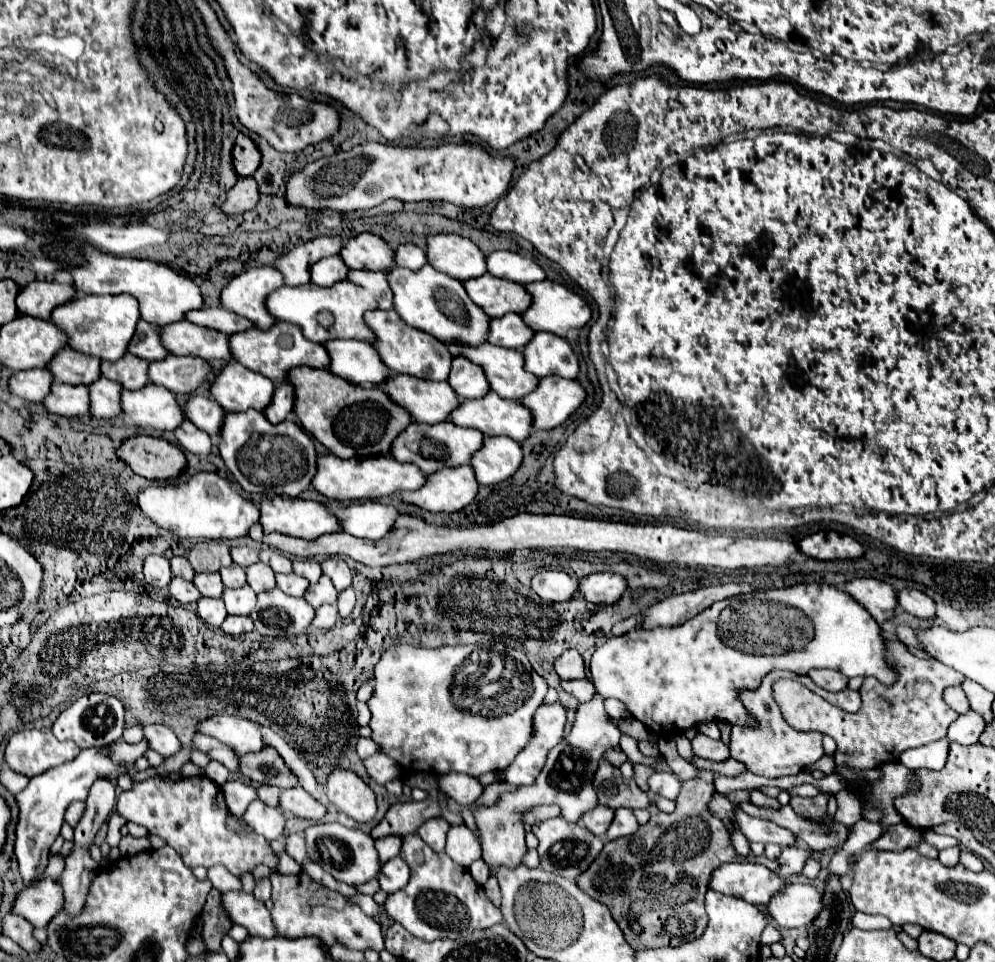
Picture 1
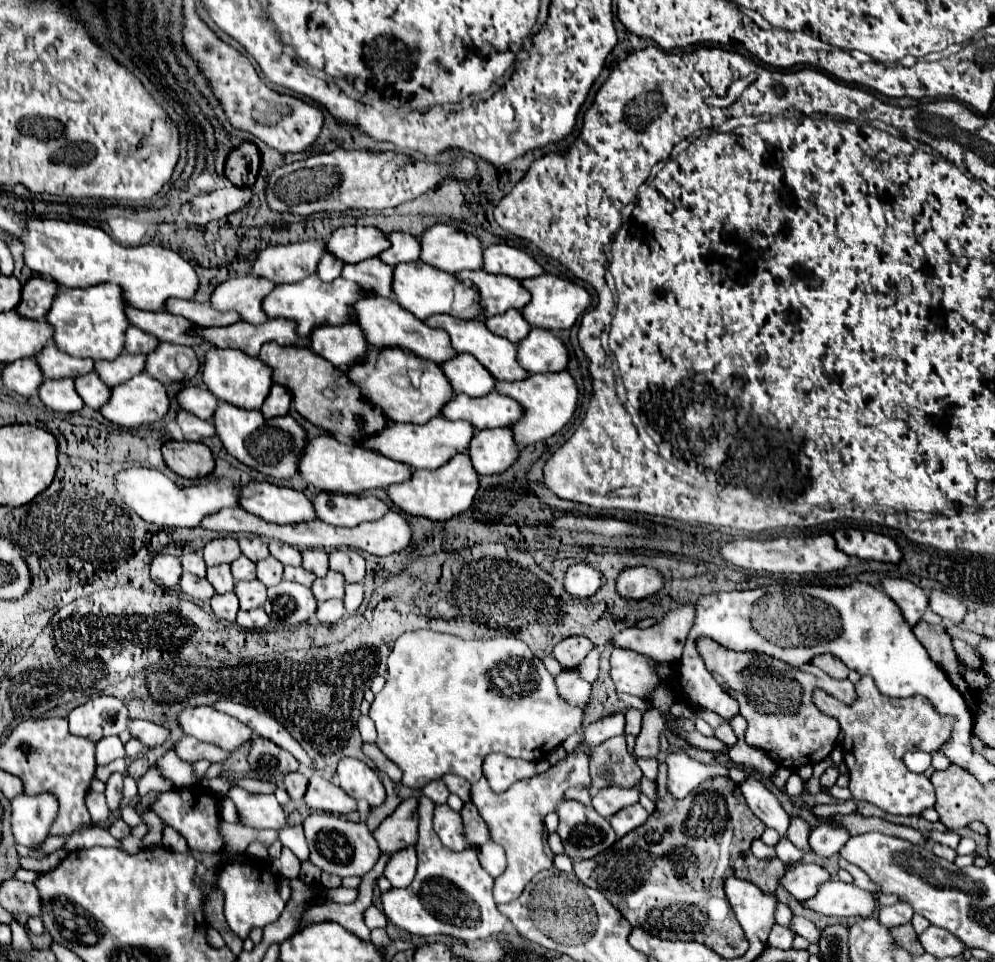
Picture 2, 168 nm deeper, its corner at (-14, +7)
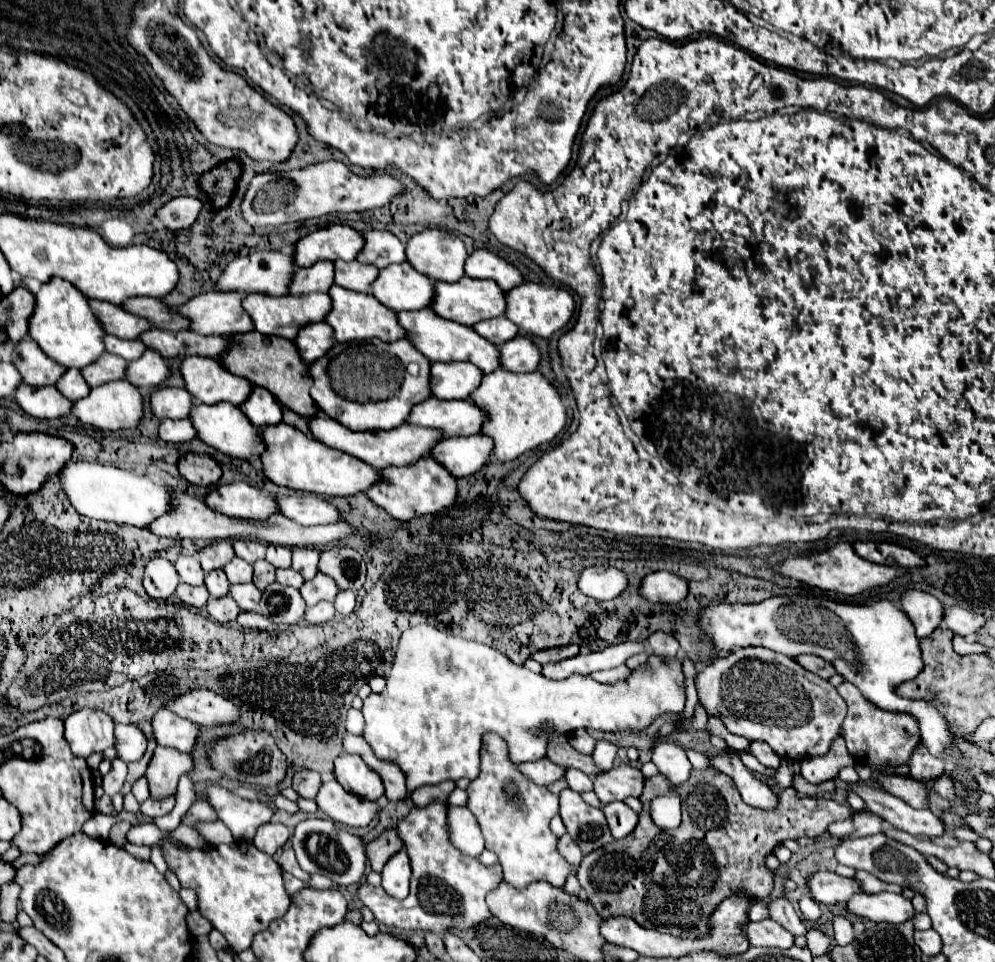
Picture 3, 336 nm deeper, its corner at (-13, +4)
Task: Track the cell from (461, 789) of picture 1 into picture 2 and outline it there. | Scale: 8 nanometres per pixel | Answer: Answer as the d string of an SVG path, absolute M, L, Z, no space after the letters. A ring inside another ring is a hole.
M490 754L484 760L484 776L488 778L494 792L504 792L514 782L524 780L524 778L532 778L536 774L542 774L542 772L550 770L550 766L552 764L548 760L528 762L528 760L508 758L504 754Z

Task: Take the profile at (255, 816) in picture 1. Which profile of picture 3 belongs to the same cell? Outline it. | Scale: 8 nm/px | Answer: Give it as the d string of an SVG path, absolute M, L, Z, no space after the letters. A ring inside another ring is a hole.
M211 785L207 791L209 803L215 807L219 819L229 827L235 841L253 841L255 831L273 819L273 809L261 801L239 799L225 787Z

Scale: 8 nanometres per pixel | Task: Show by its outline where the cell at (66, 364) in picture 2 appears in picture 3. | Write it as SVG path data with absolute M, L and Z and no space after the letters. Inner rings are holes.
M27 337L17 343L13 351L13 363L19 369L23 383L33 387L55 385L57 377L65 373L63 365L57 365L51 357L45 357L45 353L41 353L41 347L31 339L27 341Z

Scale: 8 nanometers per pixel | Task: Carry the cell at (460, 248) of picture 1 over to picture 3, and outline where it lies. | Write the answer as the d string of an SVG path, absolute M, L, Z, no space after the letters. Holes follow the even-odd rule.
M425 229L407 243L407 261L433 281L459 281L467 257L465 243L443 229Z

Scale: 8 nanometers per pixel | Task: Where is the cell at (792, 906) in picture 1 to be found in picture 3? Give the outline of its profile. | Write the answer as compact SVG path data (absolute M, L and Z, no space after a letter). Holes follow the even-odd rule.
M855 893L845 903L845 909L851 915L869 919L875 923L903 923L913 917L913 905L909 899L897 893Z

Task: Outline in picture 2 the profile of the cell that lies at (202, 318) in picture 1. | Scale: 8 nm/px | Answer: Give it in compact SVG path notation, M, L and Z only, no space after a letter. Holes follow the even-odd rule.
M168 298L164 304L164 310L168 310L174 316L182 316L190 320L194 326L226 326L238 322L238 314L220 314L210 304L200 304L194 300L178 300Z

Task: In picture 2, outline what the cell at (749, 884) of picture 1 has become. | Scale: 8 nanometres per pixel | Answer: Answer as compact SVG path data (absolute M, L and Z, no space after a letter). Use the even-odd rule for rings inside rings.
M796 864L786 868L780 882L798 900L808 900L818 892L818 886L830 880L830 872L818 864Z

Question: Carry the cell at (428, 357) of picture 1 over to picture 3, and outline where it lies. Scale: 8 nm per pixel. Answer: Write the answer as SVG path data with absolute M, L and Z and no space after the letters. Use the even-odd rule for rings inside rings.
M333 285L329 289L329 295L333 299L333 309L327 315L327 323L333 327L335 331L335 339L339 343L347 343L347 341L365 341L365 339L381 339L385 343L393 343L399 341L401 337L407 339L405 329L401 329L401 325L397 325L397 313L389 311L383 303L379 303L373 295L365 295L365 293L353 293L349 289L343 289L339 285Z

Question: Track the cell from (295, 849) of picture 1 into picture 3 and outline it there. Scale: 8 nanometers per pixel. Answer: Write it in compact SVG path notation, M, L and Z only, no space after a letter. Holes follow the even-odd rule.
M267 823L267 825L261 825L261 829L257 831L253 845L267 855L275 855L275 851L281 849L289 841L289 837L291 837L291 831L283 823Z

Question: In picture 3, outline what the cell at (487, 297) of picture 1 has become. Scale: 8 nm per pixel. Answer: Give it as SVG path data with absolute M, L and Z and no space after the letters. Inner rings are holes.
M461 277L455 283L445 283L439 281L435 283L437 293L435 293L435 301L433 301L433 311L439 313L443 319L449 321L457 321L461 325L475 325L477 321L485 321L485 319L493 319L493 317L501 317L505 313L507 301L505 301L505 291L501 287L497 287L495 281L489 279L471 279L471 277Z

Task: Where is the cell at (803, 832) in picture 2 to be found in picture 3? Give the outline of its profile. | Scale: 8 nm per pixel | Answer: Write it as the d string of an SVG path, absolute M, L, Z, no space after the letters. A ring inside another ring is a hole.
M717 769L699 771L699 783L707 785L681 785L679 793L683 799L683 821L677 829L657 829L653 819L649 817L649 801L659 793L667 791L667 779L659 773L645 781L645 789L641 793L643 811L639 815L639 823L631 835L621 841L611 841L609 845L587 853L577 869L577 879L581 885L581 893L585 899L593 903L593 907L601 913L603 919L609 917L631 917L641 927L653 929L659 933L669 933L675 937L691 937L701 939L709 935L709 917L713 909L731 893L743 891L753 899L767 899L773 889L773 873L765 867L765 857L785 839L797 837L817 837L827 831L827 827L835 821L843 821L853 817L853 809L849 805L839 805L825 797L803 797L793 787L785 789L779 795L779 805L775 811L761 811L745 805L731 777Z

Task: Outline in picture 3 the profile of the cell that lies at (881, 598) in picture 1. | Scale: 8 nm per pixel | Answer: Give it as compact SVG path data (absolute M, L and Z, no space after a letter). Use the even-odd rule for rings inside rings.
M907 589L901 595L901 607L917 629L917 637L927 637L943 617L943 605L929 593Z

